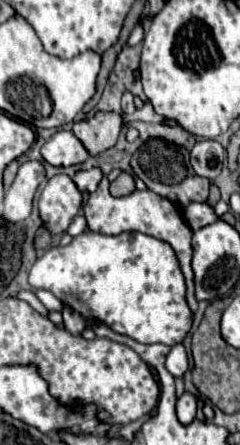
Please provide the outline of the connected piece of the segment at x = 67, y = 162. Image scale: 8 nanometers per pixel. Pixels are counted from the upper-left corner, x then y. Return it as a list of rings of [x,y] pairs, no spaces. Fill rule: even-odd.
[[[63,130],[45,142],[45,146],[41,148],[41,156],[51,166],[73,166],[83,164],[89,158],[89,152],[73,132]]]

